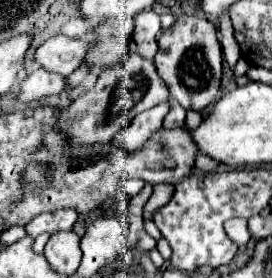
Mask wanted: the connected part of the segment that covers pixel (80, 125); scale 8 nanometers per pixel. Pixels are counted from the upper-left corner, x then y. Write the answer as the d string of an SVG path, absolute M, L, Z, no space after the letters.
M130 51L122 65L112 65L112 69L102 69L96 85L80 95L68 109L62 111L58 127L70 141L78 145L92 145L100 141L110 141L120 129L124 129L132 117L142 113L144 109L158 105L160 101L168 101L170 93L160 81L156 73L156 65L150 59L140 57L136 51Z

